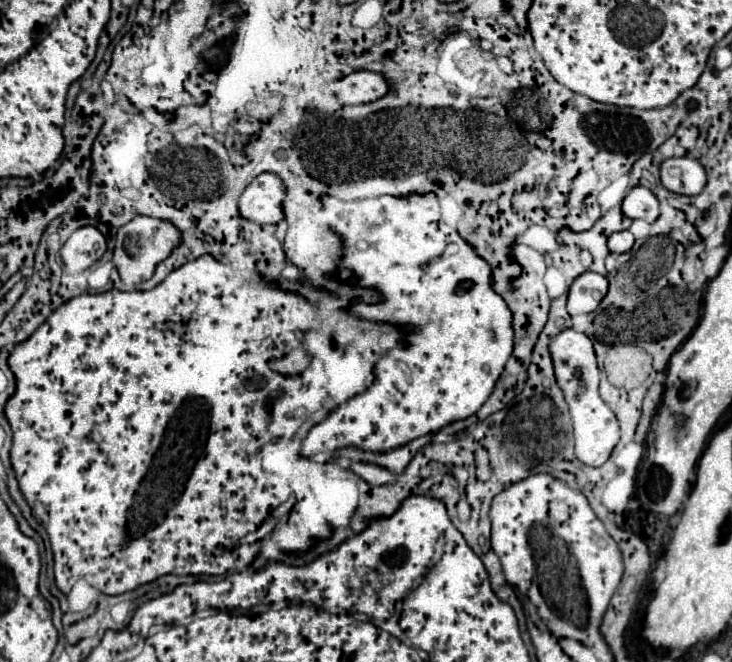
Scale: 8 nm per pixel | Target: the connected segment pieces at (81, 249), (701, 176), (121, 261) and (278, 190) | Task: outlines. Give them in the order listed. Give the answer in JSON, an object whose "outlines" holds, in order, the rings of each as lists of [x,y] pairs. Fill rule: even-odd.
{"outlines":[[[[83,226],[75,230],[63,244],[61,256],[65,260],[65,270],[69,272],[87,270],[105,254],[105,250],[107,250],[105,236],[93,226]]],[[[667,158],[661,164],[661,184],[675,194],[695,196],[699,194],[705,184],[705,170],[693,158]]],[[[137,216],[129,224],[121,226],[117,232],[117,242],[113,250],[113,264],[121,276],[121,282],[139,284],[149,280],[153,276],[155,266],[171,254],[171,250],[179,244],[179,240],[181,240],[181,234],[173,224],[151,216]]],[[[259,174],[241,194],[239,212],[257,224],[277,224],[283,220],[283,184],[275,174]]]]}

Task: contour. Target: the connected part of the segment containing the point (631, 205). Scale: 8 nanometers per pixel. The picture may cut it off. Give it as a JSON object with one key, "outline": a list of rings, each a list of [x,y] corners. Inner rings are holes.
{"outline":[[[635,186],[623,200],[623,212],[627,218],[641,218],[645,222],[655,222],[659,216],[659,200],[655,194],[643,186]]]}

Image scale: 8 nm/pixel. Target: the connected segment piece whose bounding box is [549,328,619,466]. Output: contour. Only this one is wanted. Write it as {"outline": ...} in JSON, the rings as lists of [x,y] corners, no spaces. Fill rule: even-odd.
{"outline":[[[565,330],[555,336],[549,344],[549,352],[555,364],[555,378],[563,390],[565,402],[573,418],[573,438],[575,438],[575,456],[587,466],[601,466],[609,456],[615,444],[619,442],[619,424],[613,410],[599,396],[599,366],[595,360],[595,350],[591,340],[575,330]]]}

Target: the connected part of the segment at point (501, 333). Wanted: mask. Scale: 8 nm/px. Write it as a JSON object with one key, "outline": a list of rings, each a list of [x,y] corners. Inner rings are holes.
{"outline":[[[433,192],[409,194],[405,198],[379,196],[371,202],[345,202],[323,196],[321,208],[311,214],[311,220],[319,230],[331,230],[341,238],[341,252],[345,252],[337,262],[337,280],[355,280],[357,286],[373,288],[381,294],[381,300],[375,304],[365,304],[355,298],[347,310],[361,320],[385,322],[409,330],[403,334],[403,344],[387,350],[385,356],[377,360],[373,368],[375,382],[363,394],[355,394],[309,430],[301,444],[301,456],[311,458],[347,446],[357,446],[367,452],[391,452],[419,436],[473,416],[491,396],[495,382],[513,352],[513,316],[507,302],[493,290],[491,266],[487,260],[483,260],[455,228],[443,222],[437,196]],[[467,280],[471,282],[471,288],[457,292],[457,286]]]}

